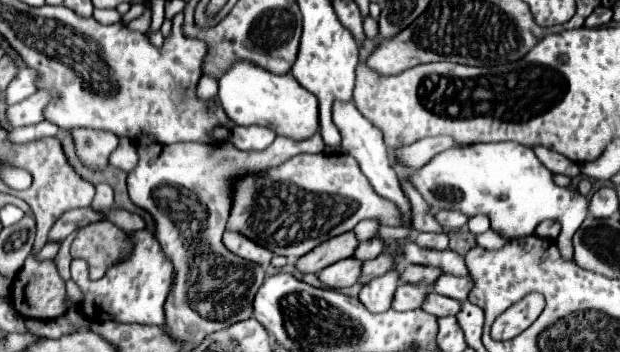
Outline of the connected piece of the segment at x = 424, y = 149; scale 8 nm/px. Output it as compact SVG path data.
M436 136L436 138L424 138L412 146L406 148L398 148L396 150L396 158L398 164L410 170L418 170L422 168L426 162L430 162L436 154L448 150L448 148L456 148L462 146L460 142L452 140L450 136Z

